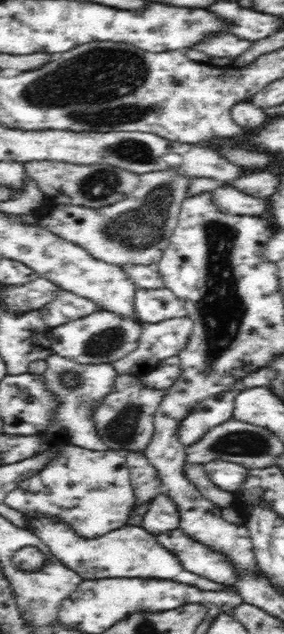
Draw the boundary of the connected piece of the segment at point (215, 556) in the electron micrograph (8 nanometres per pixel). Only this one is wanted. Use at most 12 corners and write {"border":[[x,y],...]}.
{"border":[[180,529],[160,534],[186,570],[234,584],[232,564]]}

